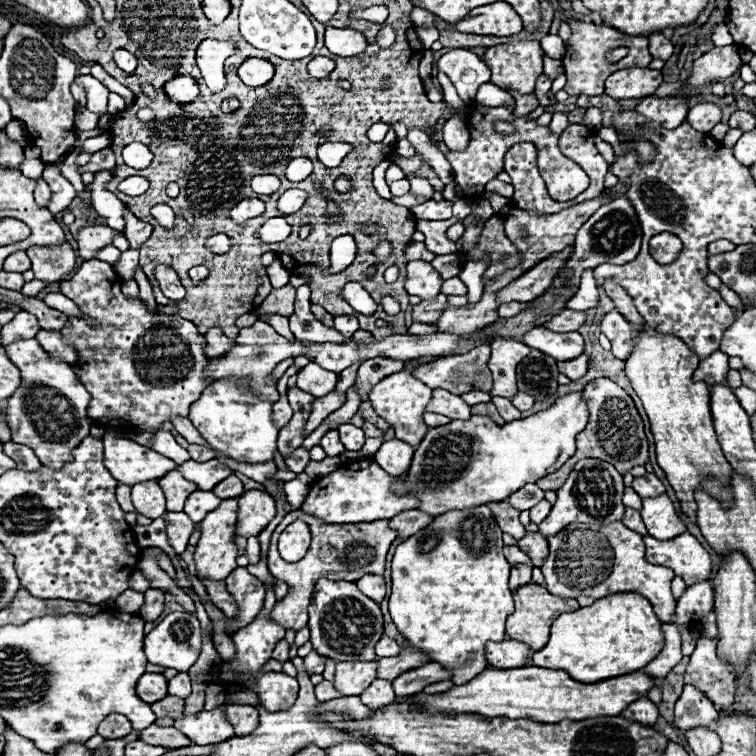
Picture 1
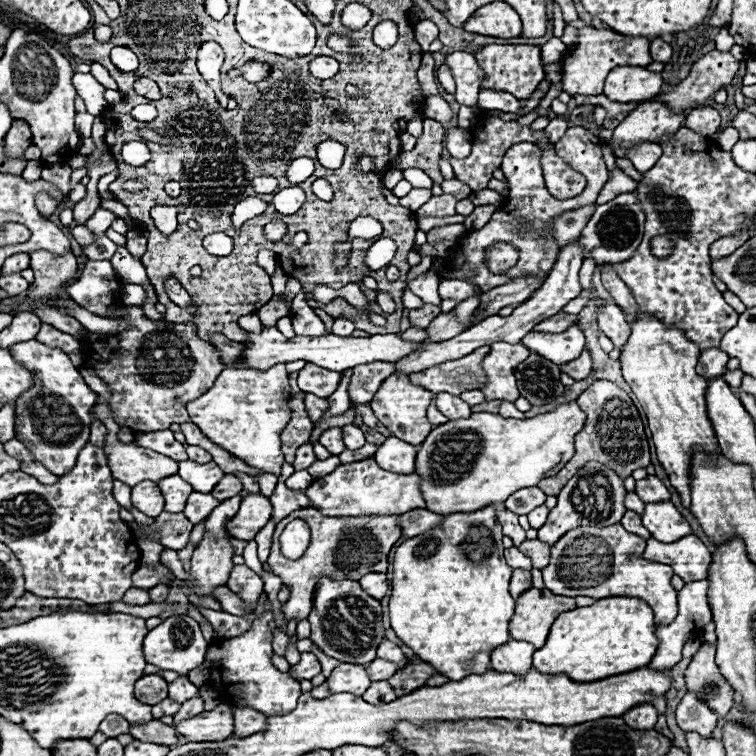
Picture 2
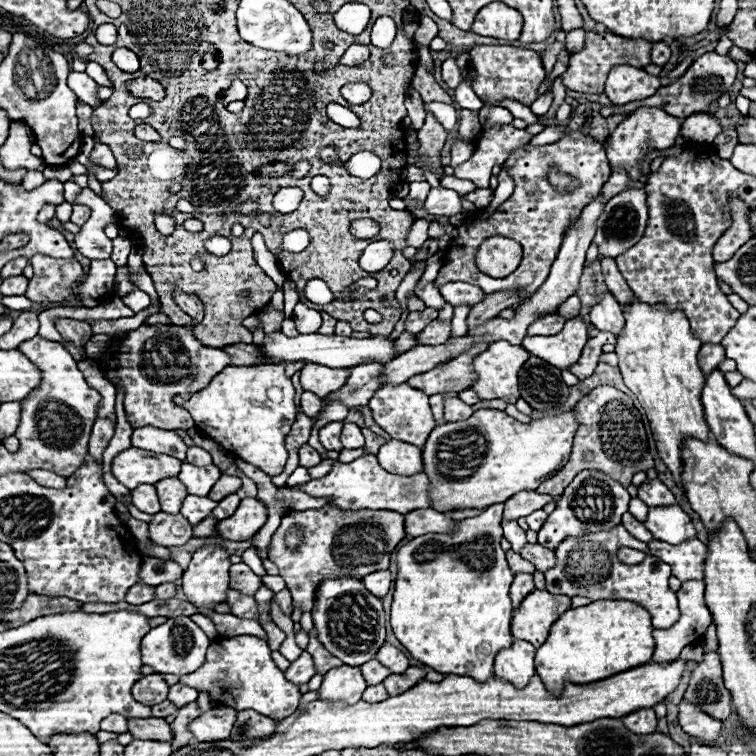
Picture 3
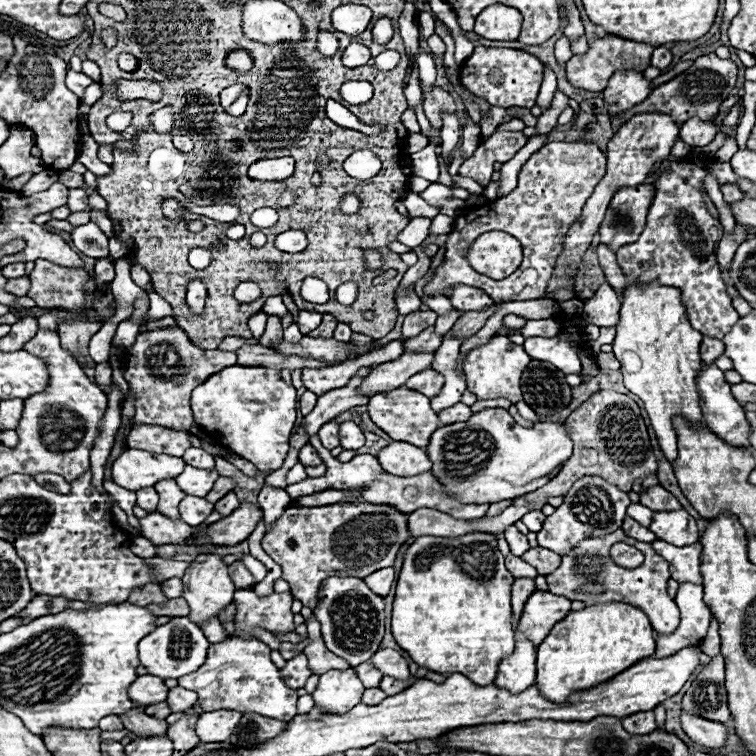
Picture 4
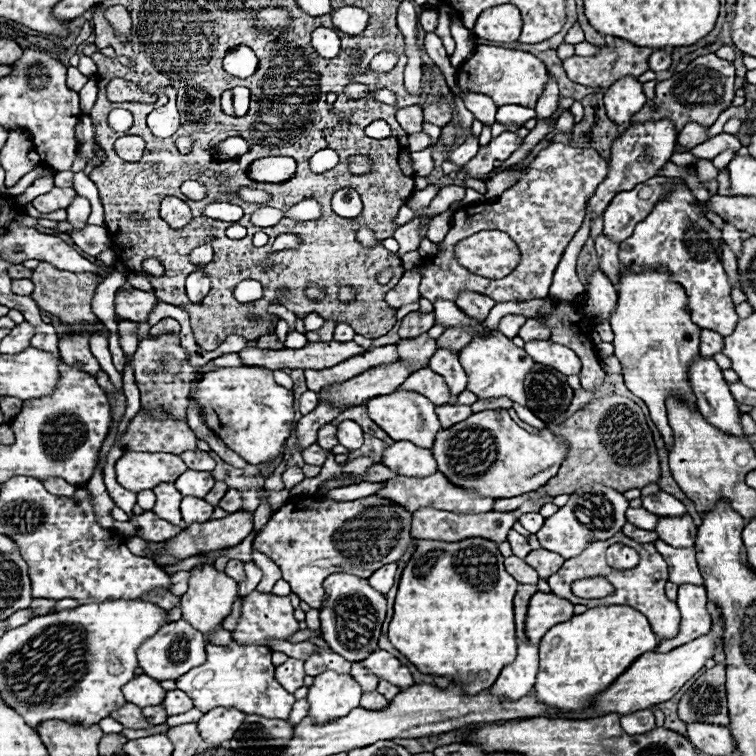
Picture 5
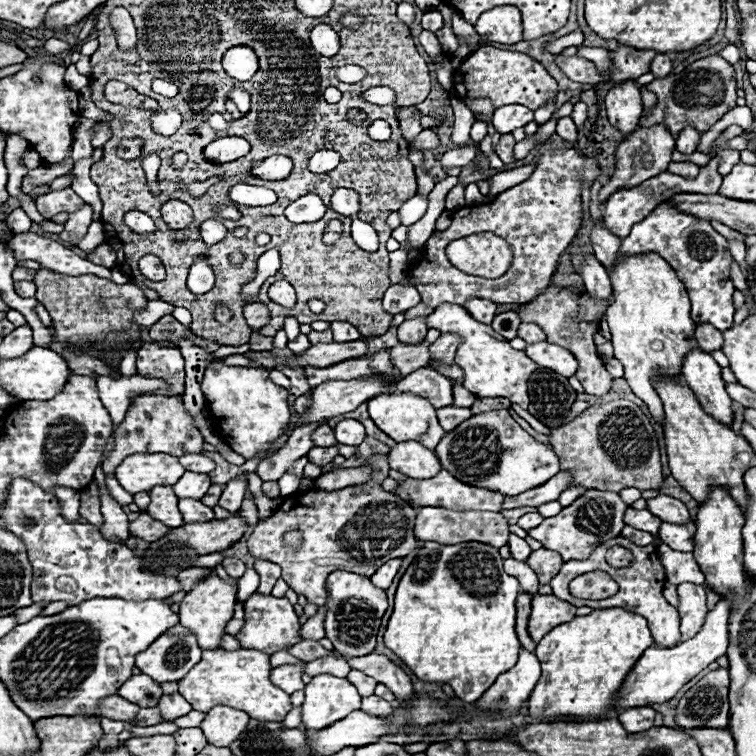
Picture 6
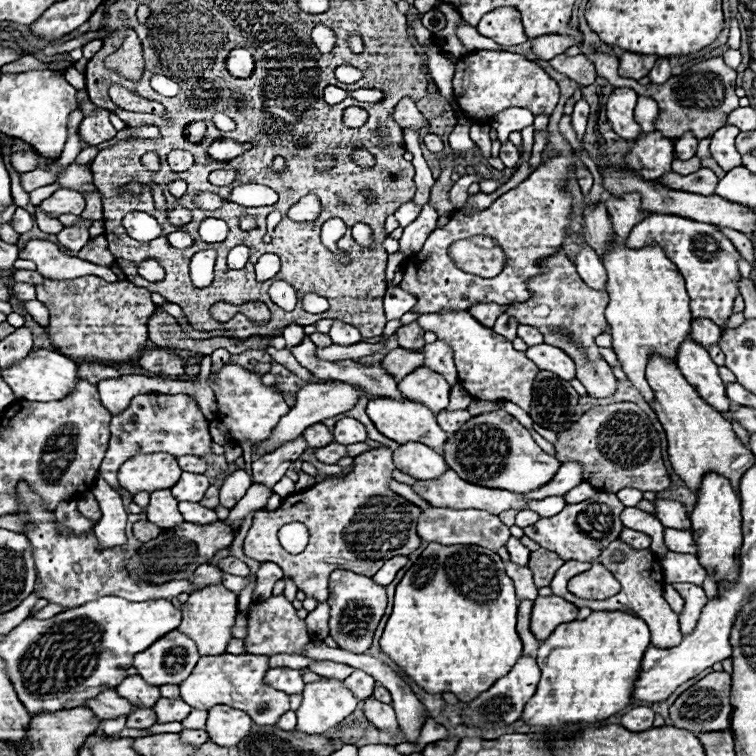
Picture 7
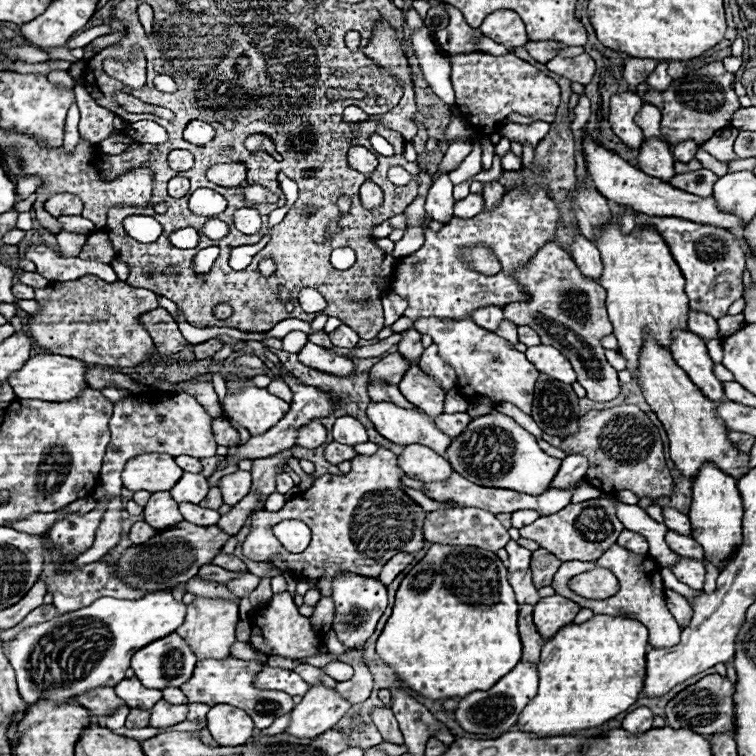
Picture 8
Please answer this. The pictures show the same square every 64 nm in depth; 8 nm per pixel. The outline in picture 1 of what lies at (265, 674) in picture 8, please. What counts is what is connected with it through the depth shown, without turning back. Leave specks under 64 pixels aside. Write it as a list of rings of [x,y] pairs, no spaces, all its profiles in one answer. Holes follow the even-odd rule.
[[[310,652],[306,658],[304,658],[304,666],[306,666],[306,672],[308,674],[322,674],[324,672],[324,666],[326,666],[326,658],[316,654],[316,652]]]

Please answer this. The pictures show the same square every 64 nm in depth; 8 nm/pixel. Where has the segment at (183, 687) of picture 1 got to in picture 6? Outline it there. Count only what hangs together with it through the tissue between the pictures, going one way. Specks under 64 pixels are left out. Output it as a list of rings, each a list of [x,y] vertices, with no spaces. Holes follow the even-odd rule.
[[[176,692],[176,694],[164,694],[160,704],[158,704],[158,708],[160,708],[160,714],[162,714],[162,718],[166,722],[176,720],[176,718],[180,718],[180,716],[184,716],[184,714],[188,714],[192,710],[190,702],[180,692]]]

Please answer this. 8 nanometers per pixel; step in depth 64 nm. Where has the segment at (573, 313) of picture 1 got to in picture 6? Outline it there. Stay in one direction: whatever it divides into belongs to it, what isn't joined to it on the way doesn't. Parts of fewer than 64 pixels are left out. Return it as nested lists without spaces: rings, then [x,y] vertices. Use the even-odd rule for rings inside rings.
[[[522,322],[520,328],[518,328],[518,336],[522,340],[526,340],[528,344],[530,342],[542,342],[542,340],[546,340],[546,332],[538,324],[532,324],[532,322]]]

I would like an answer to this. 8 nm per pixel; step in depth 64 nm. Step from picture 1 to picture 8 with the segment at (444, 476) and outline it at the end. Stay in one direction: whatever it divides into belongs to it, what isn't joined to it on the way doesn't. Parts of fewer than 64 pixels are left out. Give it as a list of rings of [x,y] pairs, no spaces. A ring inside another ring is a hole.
[[[500,412],[472,418],[466,430],[452,440],[446,450],[446,458],[458,474],[466,476],[474,484],[486,484],[488,488],[512,488],[514,492],[528,492],[532,496],[546,492],[560,468],[558,458],[544,454],[530,432]]]

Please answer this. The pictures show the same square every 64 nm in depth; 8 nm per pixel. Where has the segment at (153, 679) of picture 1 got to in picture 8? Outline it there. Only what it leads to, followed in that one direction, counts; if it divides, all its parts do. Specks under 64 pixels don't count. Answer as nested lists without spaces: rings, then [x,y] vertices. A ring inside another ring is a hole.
[[[126,678],[116,686],[116,694],[126,700],[130,708],[152,708],[160,698],[162,692],[156,688],[146,688],[136,678]]]

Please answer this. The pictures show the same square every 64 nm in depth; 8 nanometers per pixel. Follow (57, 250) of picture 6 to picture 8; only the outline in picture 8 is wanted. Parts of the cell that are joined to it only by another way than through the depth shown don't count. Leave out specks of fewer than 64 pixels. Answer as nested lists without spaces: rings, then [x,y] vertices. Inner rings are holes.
[[[34,244],[24,254],[24,258],[32,260],[38,268],[38,274],[42,274],[46,280],[52,282],[68,282],[76,280],[80,276],[94,274],[106,282],[116,282],[116,272],[110,268],[110,264],[100,264],[94,260],[82,260],[82,258],[64,258],[58,252],[54,252],[48,244]]]

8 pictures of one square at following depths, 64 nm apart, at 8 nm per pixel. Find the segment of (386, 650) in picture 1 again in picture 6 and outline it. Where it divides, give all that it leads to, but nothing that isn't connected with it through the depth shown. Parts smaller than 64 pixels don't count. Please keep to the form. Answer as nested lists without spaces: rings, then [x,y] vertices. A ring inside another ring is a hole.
[[[372,652],[372,654],[366,654],[362,658],[348,660],[348,664],[352,668],[358,668],[358,670],[366,672],[368,676],[376,678],[378,682],[386,684],[396,694],[398,702],[408,700],[408,696],[414,692],[410,676],[400,666],[396,666],[390,658],[386,658],[384,654]]]

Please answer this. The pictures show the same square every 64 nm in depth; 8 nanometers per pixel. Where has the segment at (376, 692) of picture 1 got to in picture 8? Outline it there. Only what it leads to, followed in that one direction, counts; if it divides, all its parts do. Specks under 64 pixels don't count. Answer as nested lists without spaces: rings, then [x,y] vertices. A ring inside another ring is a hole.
[[[386,706],[372,708],[370,718],[376,724],[376,728],[380,730],[382,738],[390,740],[392,744],[404,744],[404,738],[402,738],[400,730],[398,730],[398,722],[396,722],[396,718],[394,718],[394,714],[392,714],[390,708],[386,708]]]

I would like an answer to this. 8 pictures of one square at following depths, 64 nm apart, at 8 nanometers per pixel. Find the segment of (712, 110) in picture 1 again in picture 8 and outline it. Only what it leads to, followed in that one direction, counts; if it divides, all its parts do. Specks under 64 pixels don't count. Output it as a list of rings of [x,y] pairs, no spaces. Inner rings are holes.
[[[684,140],[674,146],[674,158],[680,162],[690,162],[696,156],[696,150],[698,144],[694,144],[694,140]]]

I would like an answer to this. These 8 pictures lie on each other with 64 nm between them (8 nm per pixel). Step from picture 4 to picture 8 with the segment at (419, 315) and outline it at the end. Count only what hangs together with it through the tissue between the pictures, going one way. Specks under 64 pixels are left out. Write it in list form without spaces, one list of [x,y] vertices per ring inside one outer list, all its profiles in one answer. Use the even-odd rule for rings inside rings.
[[[408,328],[408,330],[400,332],[400,336],[402,336],[402,340],[398,342],[398,352],[402,352],[402,356],[408,356],[410,362],[418,364],[418,358],[422,356],[422,348],[424,348],[420,342],[422,334],[414,328]]]

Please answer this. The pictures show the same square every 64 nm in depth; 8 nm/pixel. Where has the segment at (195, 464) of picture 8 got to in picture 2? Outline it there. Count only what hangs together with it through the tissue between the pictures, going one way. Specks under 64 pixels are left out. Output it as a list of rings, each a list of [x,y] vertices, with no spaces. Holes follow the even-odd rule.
[[[186,446],[186,452],[188,452],[188,458],[198,462],[198,464],[206,464],[206,462],[212,460],[212,456],[204,448],[200,448],[200,446]]]

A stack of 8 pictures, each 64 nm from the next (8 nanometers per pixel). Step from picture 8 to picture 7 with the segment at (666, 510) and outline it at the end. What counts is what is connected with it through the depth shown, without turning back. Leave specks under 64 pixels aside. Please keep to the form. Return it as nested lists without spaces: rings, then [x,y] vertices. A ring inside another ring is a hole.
[[[656,498],[654,506],[656,506],[656,516],[664,526],[668,526],[668,528],[690,528],[690,518],[686,514],[686,508],[680,502]]]

